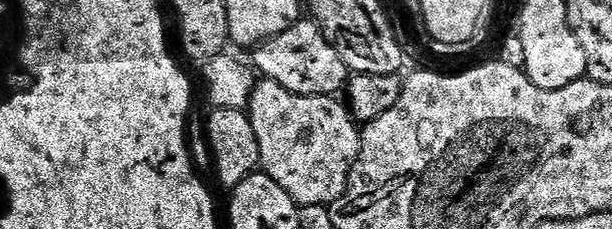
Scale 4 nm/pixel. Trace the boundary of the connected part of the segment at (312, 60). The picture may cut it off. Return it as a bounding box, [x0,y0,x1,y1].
[251,20,351,96]

